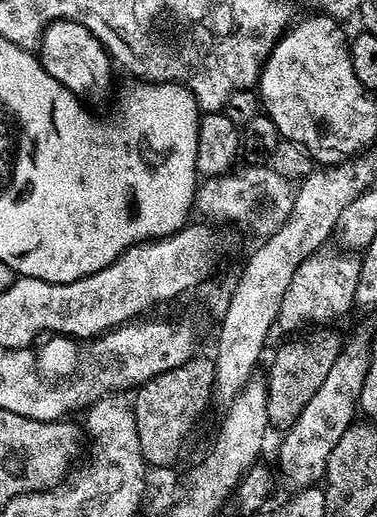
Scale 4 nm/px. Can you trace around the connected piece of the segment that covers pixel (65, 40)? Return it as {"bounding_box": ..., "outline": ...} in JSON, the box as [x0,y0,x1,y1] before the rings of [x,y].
{"bounding_box":[37,21,113,102],"outline":[[[54,21],[48,25],[37,46],[37,56],[44,71],[59,85],[84,102],[103,101],[111,89],[113,62],[103,45],[85,26],[76,21]]]}

